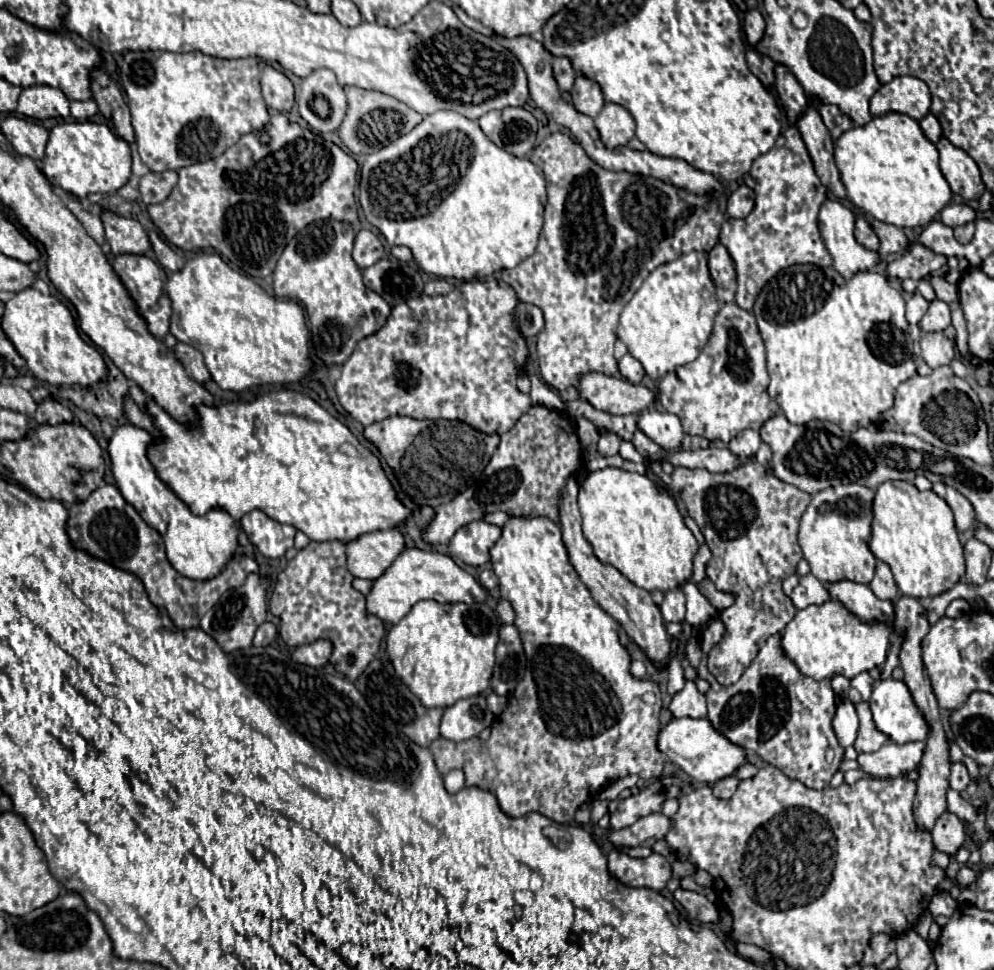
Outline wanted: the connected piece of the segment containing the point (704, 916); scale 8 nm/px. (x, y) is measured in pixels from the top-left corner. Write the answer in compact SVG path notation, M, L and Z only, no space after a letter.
M677 889L673 895L685 907L685 911L689 913L691 919L697 919L701 923L719 921L719 911L717 911L715 903L711 903L705 895L695 893L695 891L685 891L685 889Z

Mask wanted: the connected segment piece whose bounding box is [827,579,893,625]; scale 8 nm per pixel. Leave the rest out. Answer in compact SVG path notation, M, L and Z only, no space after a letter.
M841 579L835 583L827 583L827 591L833 599L841 601L849 611L853 611L863 621L885 621L891 625L893 621L893 603L879 599L869 585Z

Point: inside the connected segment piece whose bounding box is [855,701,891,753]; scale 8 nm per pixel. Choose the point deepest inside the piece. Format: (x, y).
(869, 739)

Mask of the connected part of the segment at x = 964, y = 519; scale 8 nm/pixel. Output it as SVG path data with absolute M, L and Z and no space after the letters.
M935 483L933 485L933 491L939 497L943 497L947 501L947 505L953 509L957 531L967 531L973 525L973 521L975 521L973 505L957 489L953 489L953 487L945 485L945 483Z

